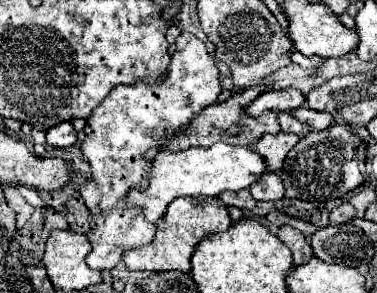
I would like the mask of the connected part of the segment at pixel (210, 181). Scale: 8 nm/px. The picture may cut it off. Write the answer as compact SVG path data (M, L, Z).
M215 142L209 148L189 148L183 152L161 152L151 166L151 184L147 192L131 190L127 202L143 208L143 214L149 222L157 224L169 206L171 200L179 196L219 196L225 190L241 190L259 182L267 172L265 158L253 152L247 146L231 146L225 142Z

